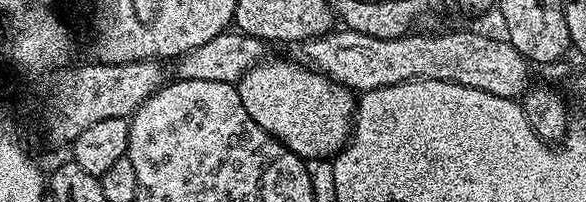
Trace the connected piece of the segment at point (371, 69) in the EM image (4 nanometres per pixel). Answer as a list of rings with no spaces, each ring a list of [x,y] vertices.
[[[335,29],[329,35],[319,35],[316,39],[307,39],[297,44],[297,58],[311,71],[319,71],[327,75],[333,83],[349,87],[351,92],[361,93],[391,87],[401,83],[412,83],[423,79],[439,79],[445,83],[455,83],[461,87],[480,89],[484,93],[492,93],[496,97],[521,100],[531,90],[531,64],[505,38],[493,39],[490,35],[477,35],[474,31],[452,31],[448,35],[414,35],[407,33],[399,39],[381,39],[368,37],[368,33],[356,33],[349,29]]]

